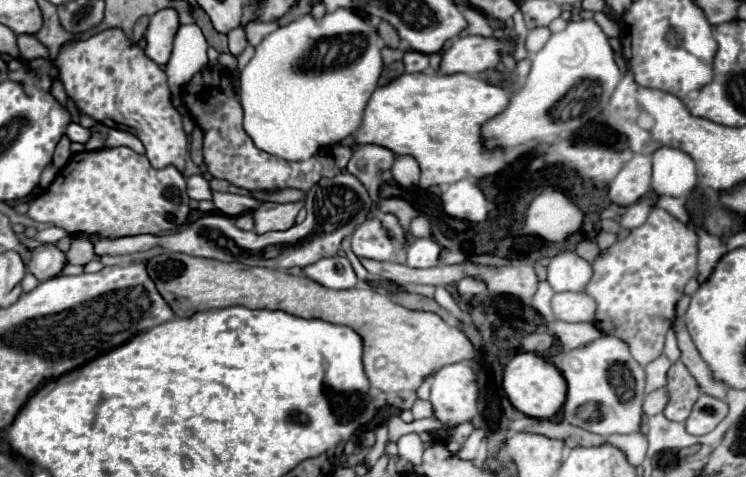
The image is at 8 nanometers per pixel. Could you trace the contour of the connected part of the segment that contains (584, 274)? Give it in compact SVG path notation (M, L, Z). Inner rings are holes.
M574 252L550 258L548 282L554 292L582 292L592 278L592 264Z

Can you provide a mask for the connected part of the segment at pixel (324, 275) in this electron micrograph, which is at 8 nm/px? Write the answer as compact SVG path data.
M332 256L332 258L322 258L316 264L308 264L302 268L304 276L310 280L324 284L326 288L342 290L342 288L354 288L358 278L346 260L346 256Z

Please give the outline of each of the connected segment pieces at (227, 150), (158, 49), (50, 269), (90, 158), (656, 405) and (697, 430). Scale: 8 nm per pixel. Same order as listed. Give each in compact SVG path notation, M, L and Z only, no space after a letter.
M220 54L218 66L200 70L184 88L182 100L194 120L200 124L204 132L204 162L208 166L208 172L214 178L228 180L240 188L246 190L270 190L270 188L298 188L298 190L310 190L324 174L322 160L318 156L312 156L310 160L300 162L300 172L296 178L296 172L292 170L290 162L280 160L276 156L270 156L262 150L258 150L252 140L242 130L242 108L236 100L236 92L232 86L230 72L236 66L236 58L232 54Z
M160 10L150 18L146 30L144 54L158 66L164 66L172 52L172 40L178 30L178 14L174 10Z
M42 244L32 250L28 272L32 272L38 280L48 280L58 276L64 264L66 264L64 252L60 252L54 244Z
M116 146L116 148L102 148L94 152L76 152L68 160L68 164L56 174L52 184L30 204L28 216L36 222L46 222L64 228L70 234L86 232L100 236L134 236L134 234L160 234L166 230L174 230L182 226L188 220L190 214L190 198L186 194L186 178L178 168L166 166L162 170L156 170L150 166L148 158L142 154L136 154L128 146Z
M660 388L660 390L650 392L650 394L646 396L642 408L644 408L644 414L646 414L646 416L654 416L654 414L662 412L666 404L668 404L668 392L666 392L666 388Z
M700 394L686 420L686 430L690 434L708 434L724 420L726 414L728 414L728 406L724 400L718 400L708 394Z

